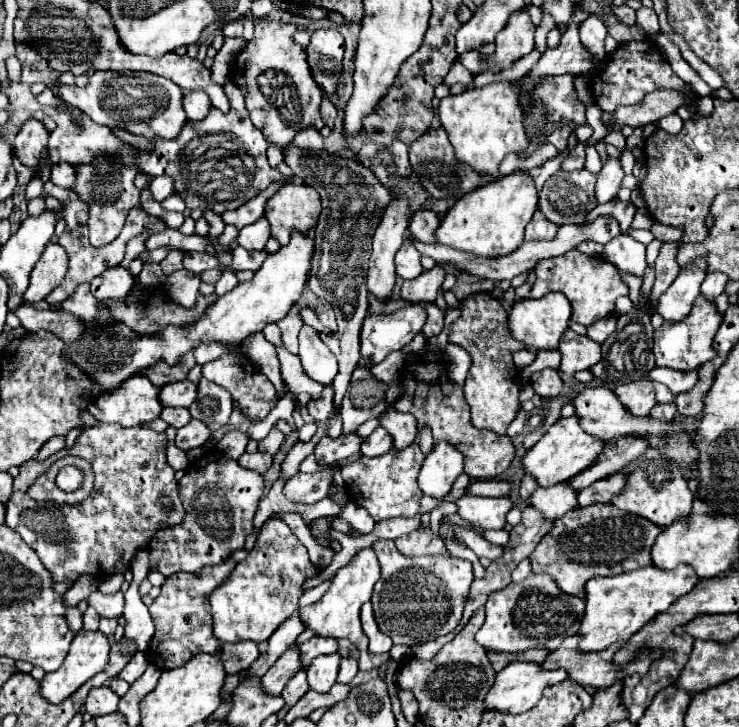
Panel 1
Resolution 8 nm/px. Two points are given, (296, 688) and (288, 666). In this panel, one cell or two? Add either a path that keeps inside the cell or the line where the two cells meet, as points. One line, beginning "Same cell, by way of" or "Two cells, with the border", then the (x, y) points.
Two cells, with the border (281, 695), (284, 686), (286, 686), (286, 684), (288, 684), (288, 682), (300, 670), (303, 669)

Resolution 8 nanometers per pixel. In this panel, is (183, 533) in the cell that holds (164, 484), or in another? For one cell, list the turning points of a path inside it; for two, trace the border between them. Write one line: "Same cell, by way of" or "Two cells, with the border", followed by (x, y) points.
Two cells, with the border (147, 547), (160, 528), (177, 526), (181, 524), (185, 516), (177, 482)

